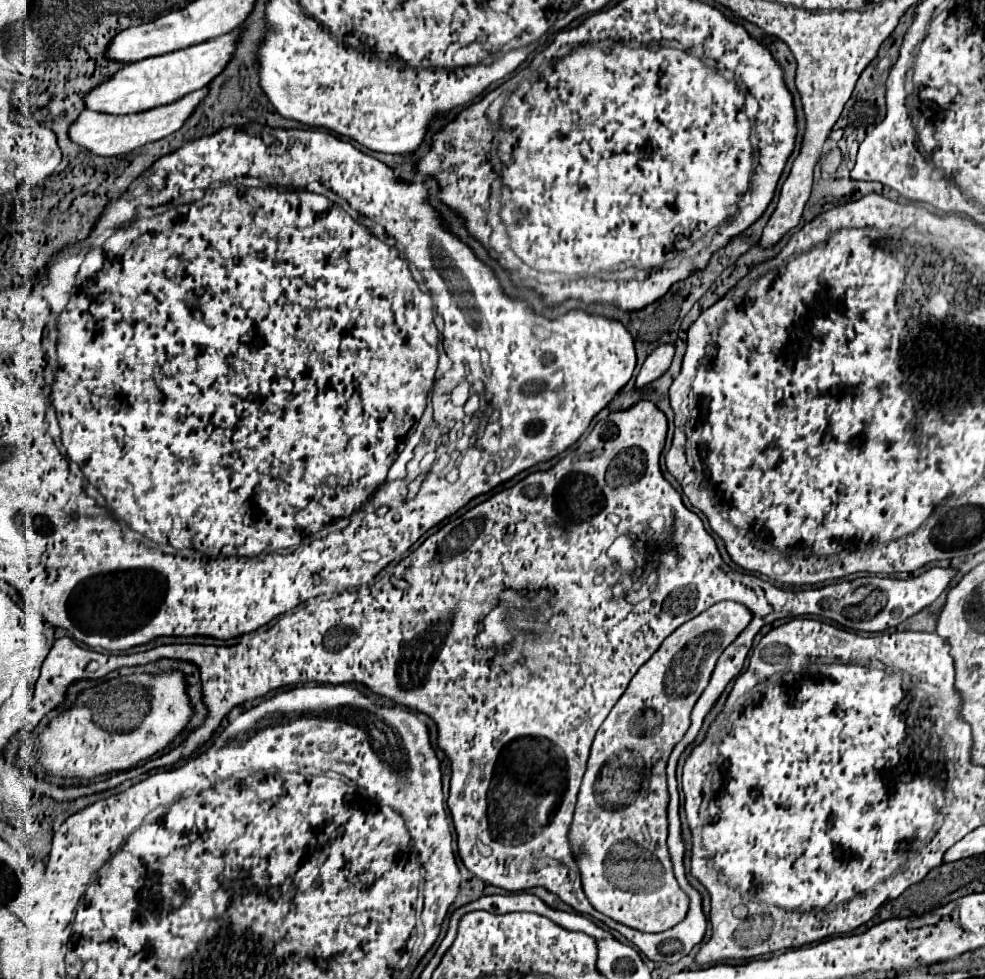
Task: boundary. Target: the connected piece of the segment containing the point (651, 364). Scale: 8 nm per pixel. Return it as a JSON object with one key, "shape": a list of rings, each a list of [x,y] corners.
{"shape":[[[660,344],[660,346],[656,346],[648,354],[646,362],[642,364],[640,374],[636,378],[636,386],[642,388],[642,386],[654,382],[656,378],[660,378],[668,370],[668,366],[672,362],[672,356],[674,356],[674,344]]]}

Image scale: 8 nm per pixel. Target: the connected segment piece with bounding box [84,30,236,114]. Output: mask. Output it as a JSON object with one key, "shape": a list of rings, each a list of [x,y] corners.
{"shape":[[[236,30],[218,36],[216,40],[190,46],[188,50],[178,50],[166,56],[154,56],[128,64],[116,76],[112,76],[108,84],[100,84],[100,88],[94,88],[84,102],[88,110],[106,112],[106,114],[132,114],[132,112],[176,102],[186,94],[204,88],[216,76],[216,72],[220,72],[220,68],[228,64],[228,60],[232,58],[234,44],[236,44]]]}

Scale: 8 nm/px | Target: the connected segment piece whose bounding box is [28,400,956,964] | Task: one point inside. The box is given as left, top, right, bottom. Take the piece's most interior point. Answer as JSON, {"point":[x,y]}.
{"point":[396,637]}

